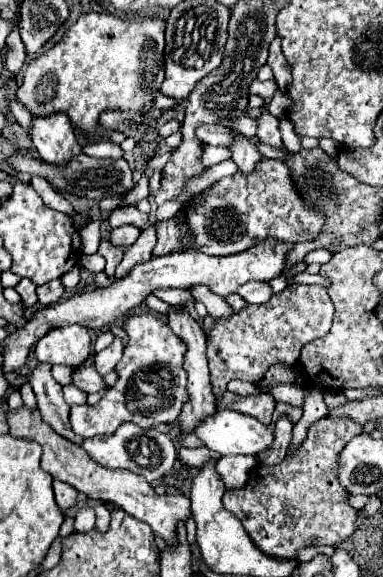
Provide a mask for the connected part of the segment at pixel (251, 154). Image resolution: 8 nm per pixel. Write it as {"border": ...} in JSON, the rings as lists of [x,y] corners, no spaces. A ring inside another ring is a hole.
{"border":[[[235,139],[235,143],[229,147],[233,153],[233,161],[239,165],[239,169],[245,175],[251,175],[251,171],[255,171],[255,163],[259,163],[261,153],[257,151],[255,145],[251,145],[247,139]]]}

